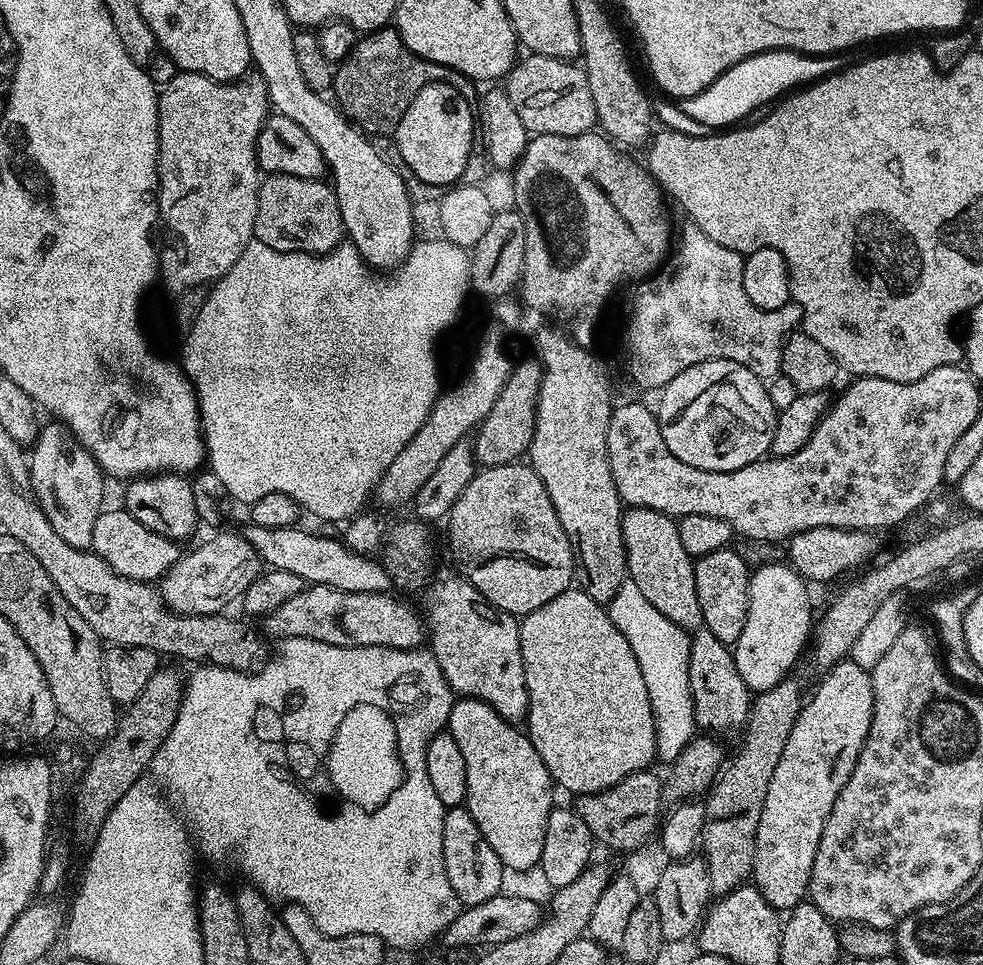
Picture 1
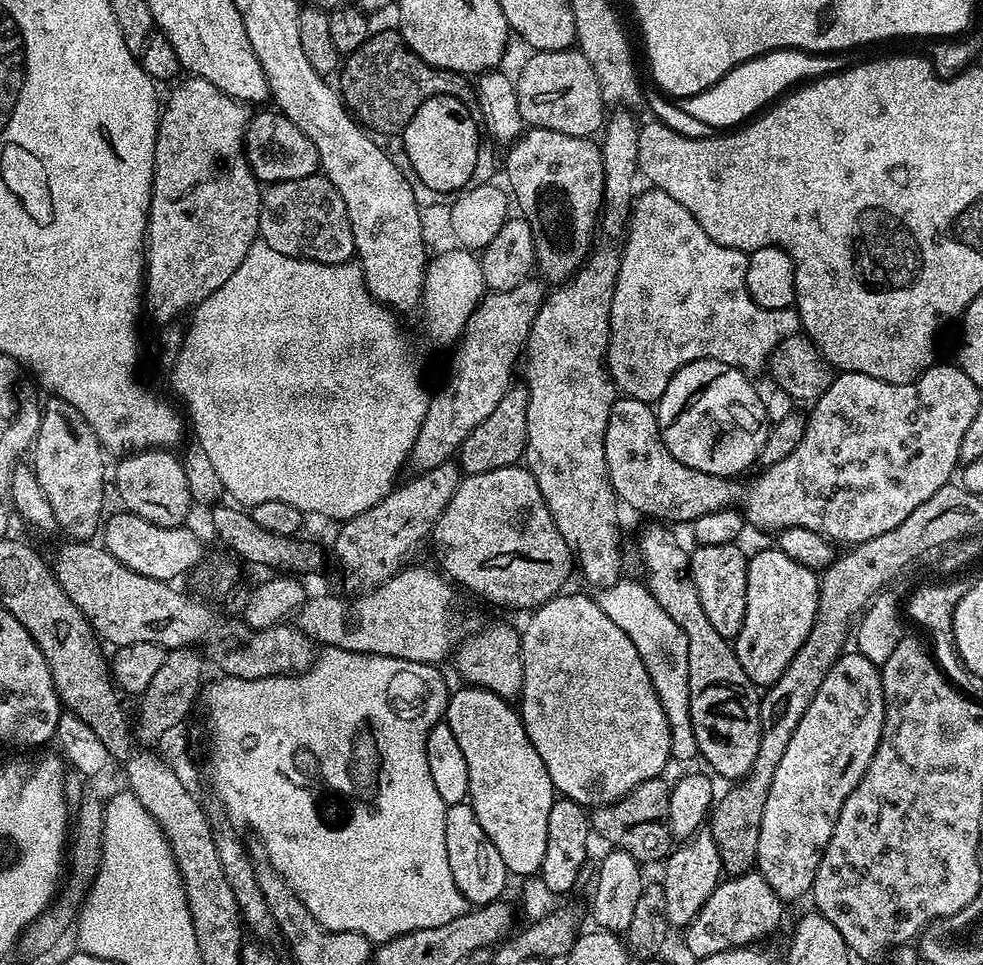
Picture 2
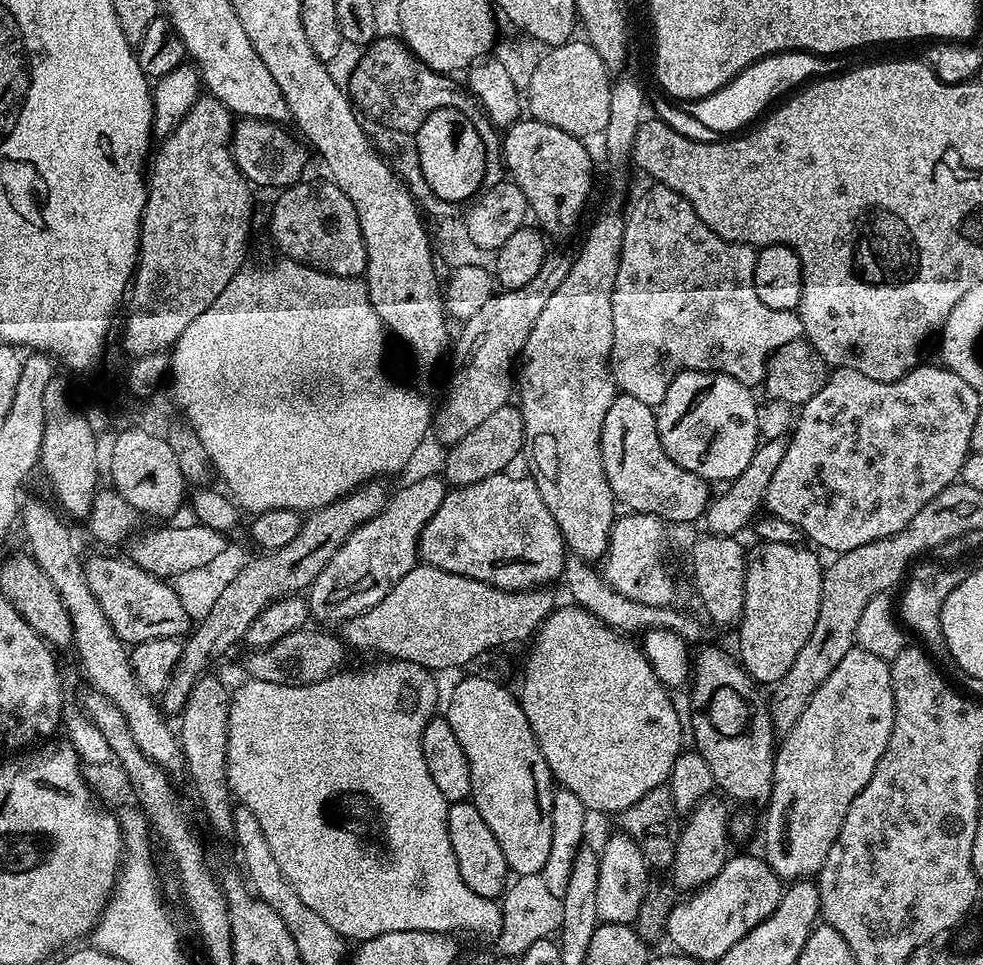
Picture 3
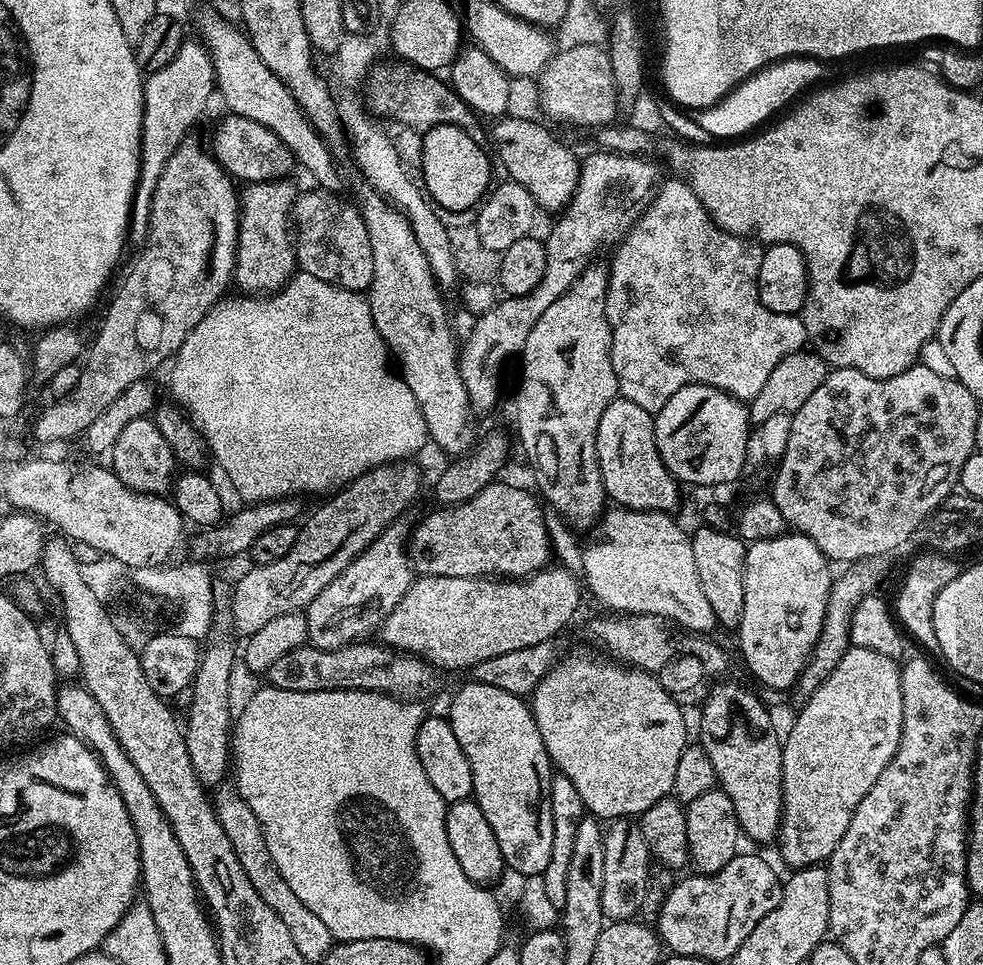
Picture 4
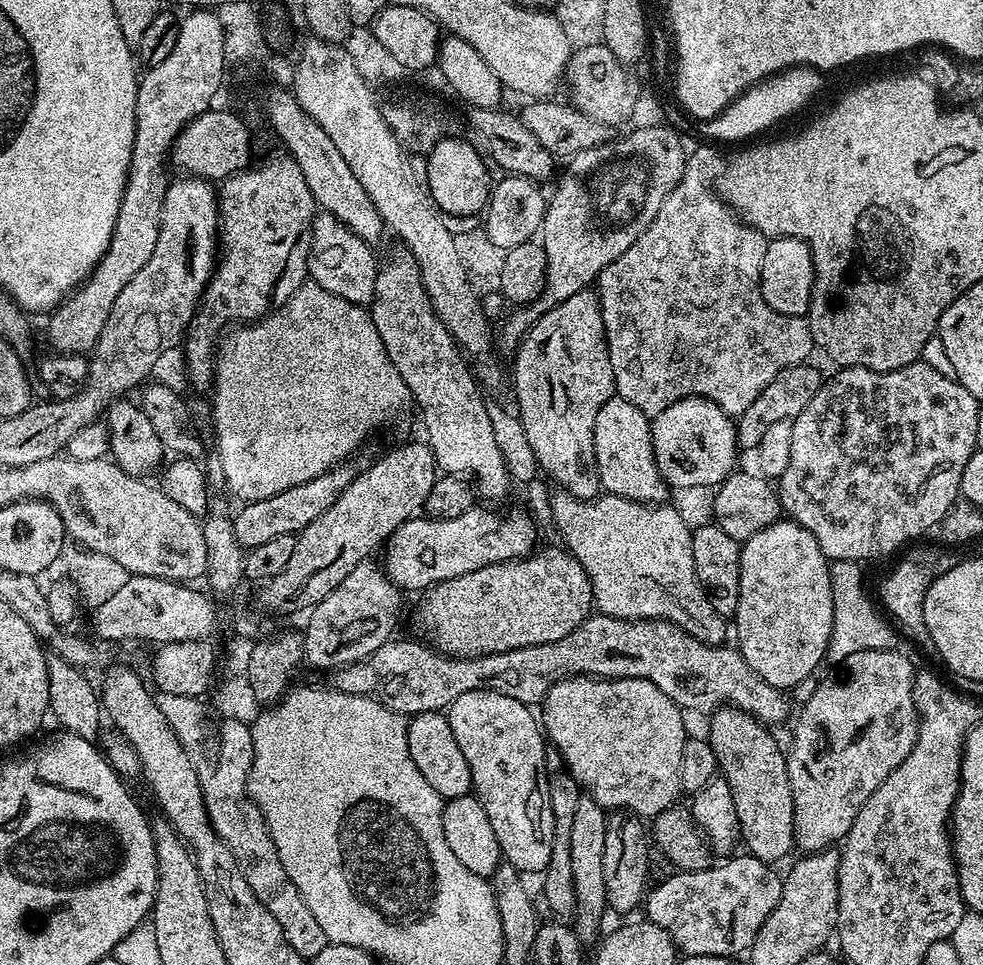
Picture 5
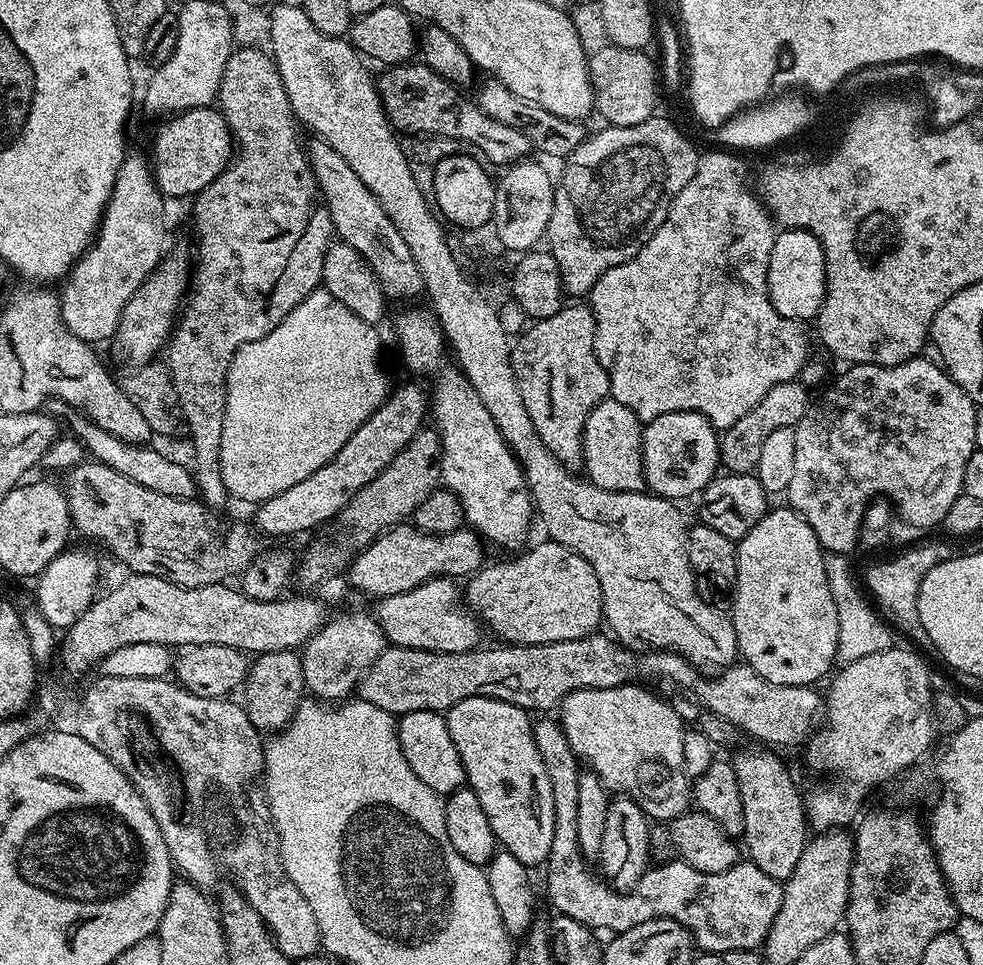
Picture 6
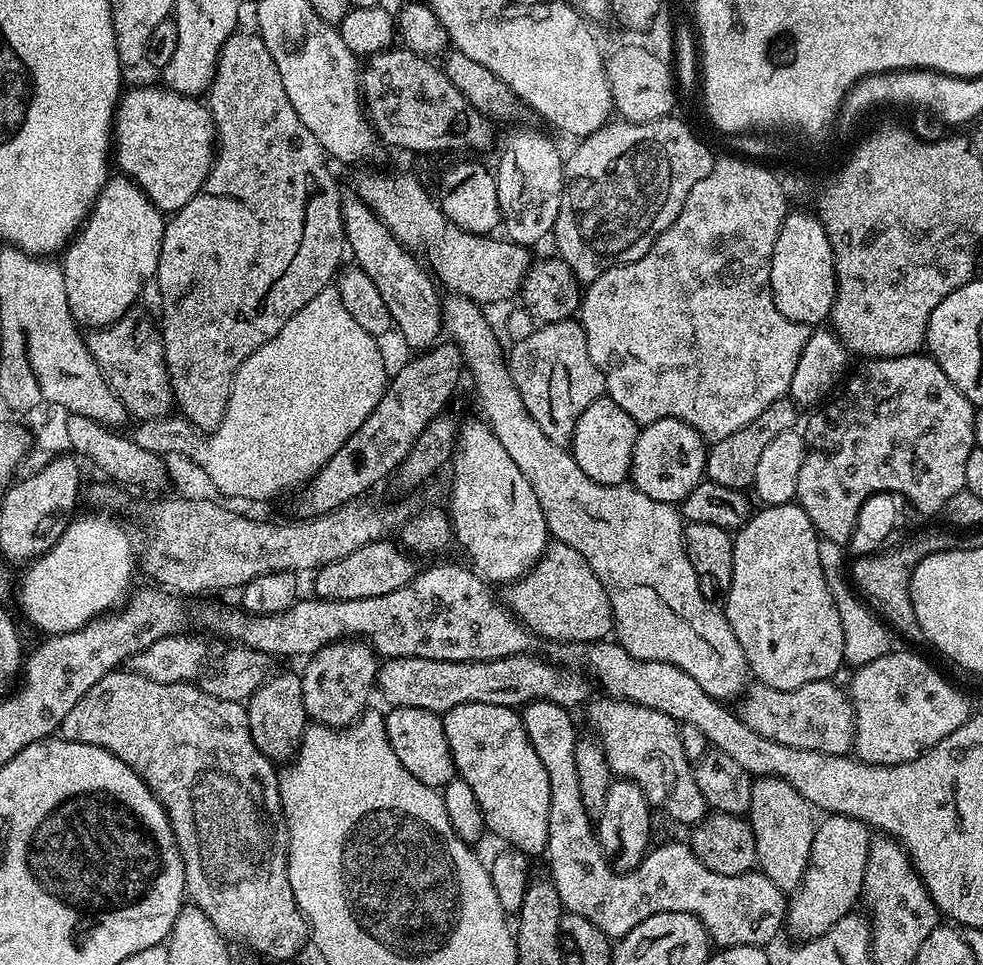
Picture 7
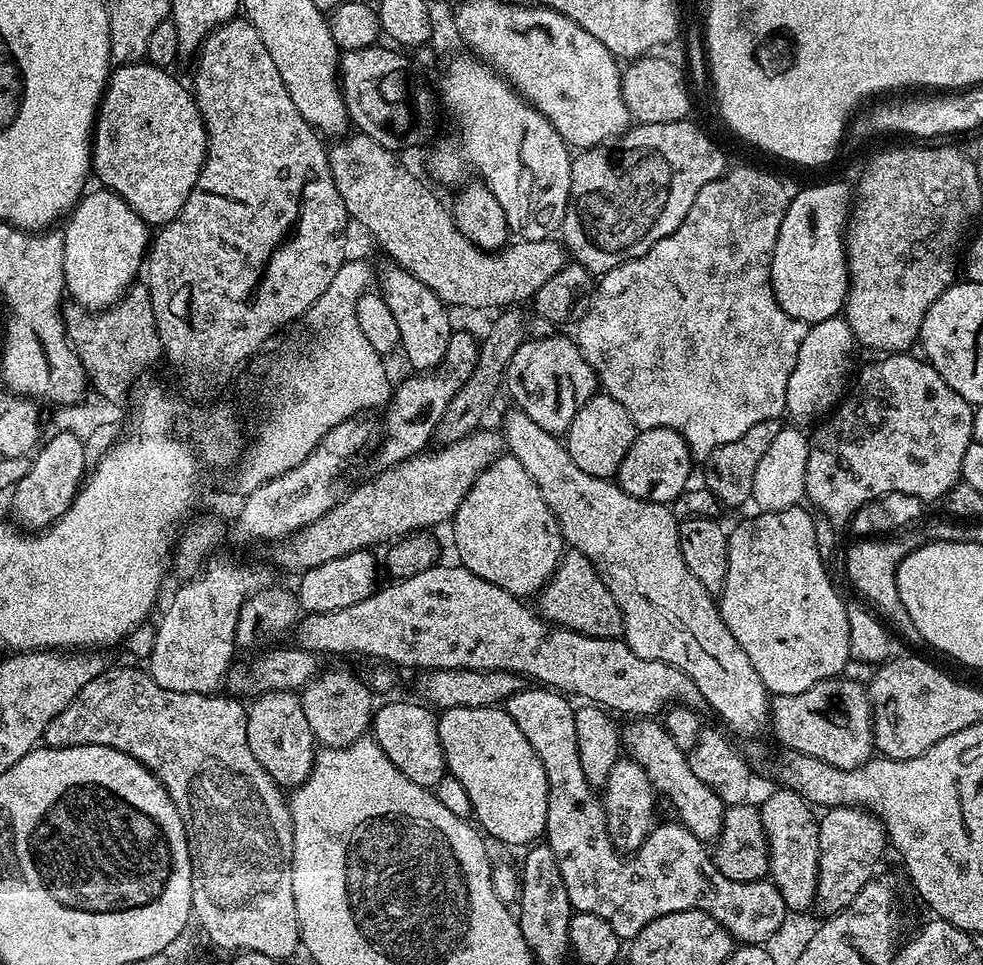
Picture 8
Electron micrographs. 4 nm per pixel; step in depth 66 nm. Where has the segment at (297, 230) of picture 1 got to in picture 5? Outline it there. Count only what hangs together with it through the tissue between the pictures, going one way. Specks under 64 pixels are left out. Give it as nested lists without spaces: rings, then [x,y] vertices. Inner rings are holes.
[[[320,212],[312,222],[312,245],[308,251],[308,275],[311,283],[330,290],[338,298],[361,306],[371,305],[376,297],[376,273],[378,259],[373,245],[367,244],[350,226],[334,218],[334,214]]]

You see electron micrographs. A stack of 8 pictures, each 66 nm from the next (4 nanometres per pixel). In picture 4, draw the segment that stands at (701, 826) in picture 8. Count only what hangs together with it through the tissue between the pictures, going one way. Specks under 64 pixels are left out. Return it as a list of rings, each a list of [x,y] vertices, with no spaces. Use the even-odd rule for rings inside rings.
[[[576,652],[573,656],[557,659],[551,670],[542,677],[538,686],[530,694],[530,707],[532,717],[538,726],[538,734],[542,734],[542,742],[546,746],[546,754],[556,772],[566,774],[574,787],[578,789],[578,798],[582,798],[585,813],[591,814],[601,822],[611,822],[621,818],[638,818],[654,806],[654,802],[671,797],[673,795],[674,773],[678,767],[678,757],[682,755],[684,747],[690,743],[688,736],[688,724],[684,721],[685,709],[681,707],[673,696],[657,682],[655,676],[643,672],[641,668],[634,668],[627,664],[621,664],[619,660],[613,660],[607,655],[595,656],[592,652]]]

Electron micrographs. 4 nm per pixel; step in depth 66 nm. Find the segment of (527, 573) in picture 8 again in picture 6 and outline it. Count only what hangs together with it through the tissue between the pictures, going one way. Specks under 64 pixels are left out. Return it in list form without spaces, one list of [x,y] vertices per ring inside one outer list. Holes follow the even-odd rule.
[[[412,308],[397,318],[396,340],[400,343],[400,352],[404,355],[405,366],[416,376],[432,376],[430,416],[431,419],[436,419],[434,427],[442,442],[440,479],[443,487],[458,498],[464,511],[465,525],[489,545],[492,543],[500,548],[523,549],[524,539],[528,536],[528,527],[531,526],[532,520],[534,524],[534,505],[532,495],[528,492],[528,484],[524,480],[524,470],[516,461],[516,456],[509,450],[508,443],[502,438],[498,426],[494,426],[494,418],[490,418],[490,410],[482,406],[482,398],[478,398],[474,386],[470,386],[464,373],[455,363],[450,362],[444,334],[440,331],[440,323],[436,321],[431,311],[419,312],[418,309]]]

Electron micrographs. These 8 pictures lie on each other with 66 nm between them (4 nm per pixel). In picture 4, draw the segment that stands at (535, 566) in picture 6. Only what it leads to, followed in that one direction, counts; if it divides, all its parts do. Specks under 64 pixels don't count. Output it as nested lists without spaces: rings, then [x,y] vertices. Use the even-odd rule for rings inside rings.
[[[563,566],[542,568],[523,578],[420,576],[413,579],[394,610],[390,610],[390,614],[386,614],[386,618],[381,620],[378,636],[388,647],[397,652],[420,656],[437,670],[472,670],[477,664],[486,662],[486,658],[498,658],[498,654],[510,654],[510,650],[526,650],[526,646],[555,641],[555,636],[571,622],[572,615],[580,604],[580,588],[582,592],[577,573]]]

